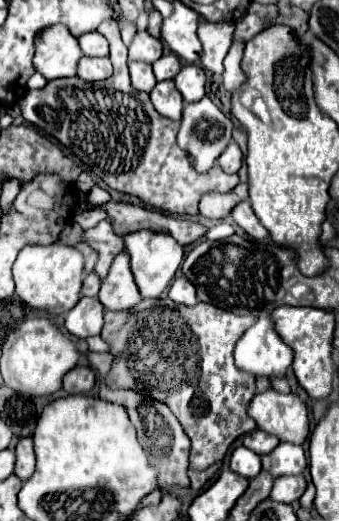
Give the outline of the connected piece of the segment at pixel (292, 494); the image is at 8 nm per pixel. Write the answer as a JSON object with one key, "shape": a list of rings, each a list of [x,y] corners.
{"shape":[[[302,474],[300,476],[278,476],[274,480],[270,498],[276,502],[290,504],[304,494],[304,488],[306,488],[306,478]]]}

